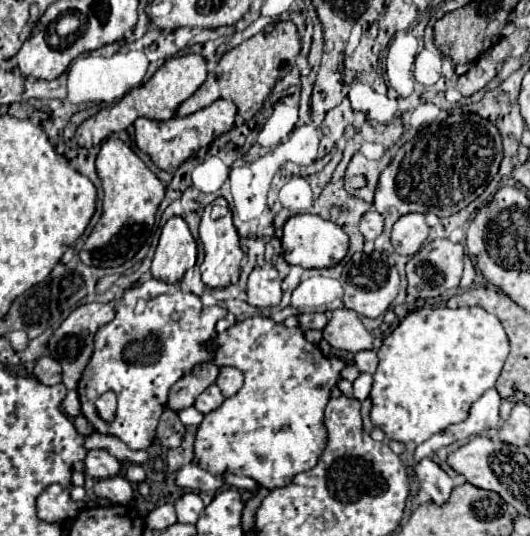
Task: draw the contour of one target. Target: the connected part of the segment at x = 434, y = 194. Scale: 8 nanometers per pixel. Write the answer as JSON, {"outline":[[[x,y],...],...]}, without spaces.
{"outline":[[[454,112],[446,120],[422,128],[380,174],[372,206],[384,216],[384,232],[376,238],[376,250],[390,250],[390,230],[404,214],[432,212],[438,218],[448,218],[466,208],[498,174],[502,158],[504,148],[498,128],[476,114]]]}

